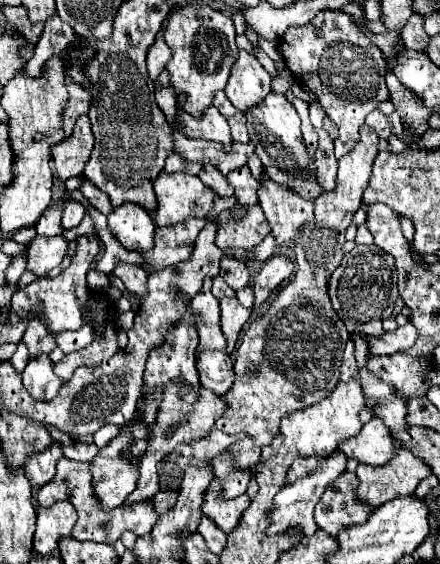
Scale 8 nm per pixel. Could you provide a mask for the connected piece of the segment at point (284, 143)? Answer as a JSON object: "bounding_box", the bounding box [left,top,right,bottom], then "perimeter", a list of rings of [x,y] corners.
{"bounding_box":[245,91,321,199],"perimeter":[[[271,91],[259,105],[245,111],[245,119],[251,143],[255,145],[255,153],[263,161],[267,175],[271,179],[277,179],[279,185],[291,191],[299,191],[299,195],[307,195],[307,199],[317,199],[321,195],[321,187],[317,183],[317,177],[311,175],[311,171],[307,171],[309,157],[299,129],[301,119],[295,107],[285,99],[285,95]]]}

